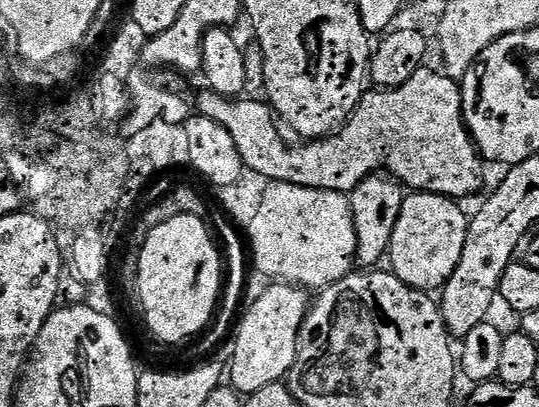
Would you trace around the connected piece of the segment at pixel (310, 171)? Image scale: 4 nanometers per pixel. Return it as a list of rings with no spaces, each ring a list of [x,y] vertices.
[[[424,66],[400,88],[364,91],[342,128],[330,136],[295,142],[299,144],[292,148],[283,141],[277,117],[262,99],[228,98],[204,90],[199,96],[197,112],[229,130],[229,138],[233,138],[233,146],[237,146],[241,154],[244,169],[264,176],[267,182],[280,180],[350,194],[362,180],[386,170],[412,193],[435,192],[448,198],[471,196],[483,184],[485,164],[463,121],[460,85],[439,72]]]

